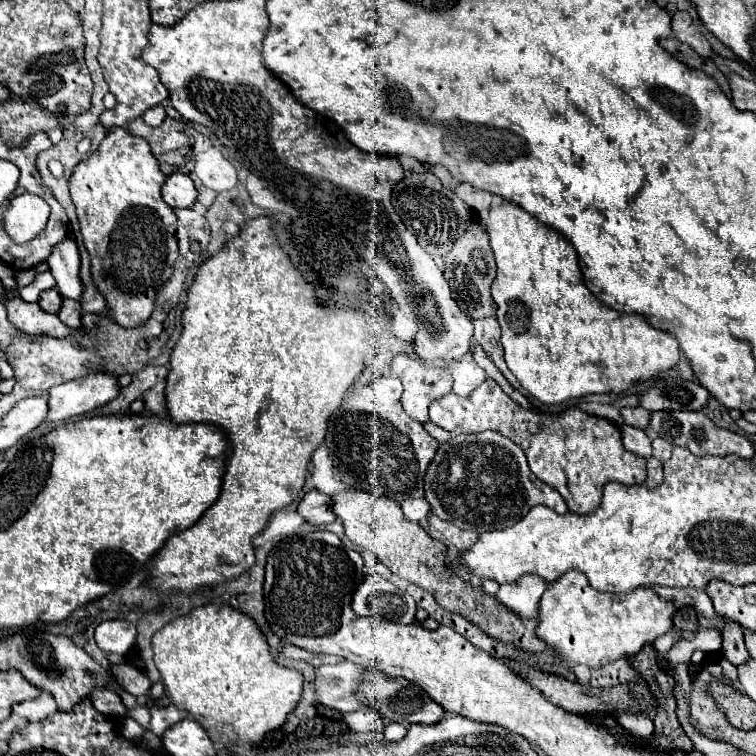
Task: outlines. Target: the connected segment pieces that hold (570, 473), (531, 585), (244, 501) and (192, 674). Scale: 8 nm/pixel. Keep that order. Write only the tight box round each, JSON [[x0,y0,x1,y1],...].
[[430,379,646,513],[496,575,548,617],[150,217,370,593],[152,603,304,745]]

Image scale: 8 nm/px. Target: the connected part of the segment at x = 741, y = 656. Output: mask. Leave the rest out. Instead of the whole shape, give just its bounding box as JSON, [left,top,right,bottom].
[722,619,748,663]

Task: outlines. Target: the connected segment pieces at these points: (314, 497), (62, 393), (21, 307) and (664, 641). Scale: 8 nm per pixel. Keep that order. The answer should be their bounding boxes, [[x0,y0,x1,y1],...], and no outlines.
[[298,489,336,525],[46,373,120,421],[6,291,72,337],[653,628,680,653]]

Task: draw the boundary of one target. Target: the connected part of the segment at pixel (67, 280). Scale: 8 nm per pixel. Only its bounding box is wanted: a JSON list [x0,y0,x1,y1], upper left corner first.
[48,239,84,301]

